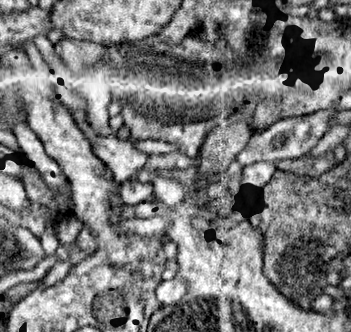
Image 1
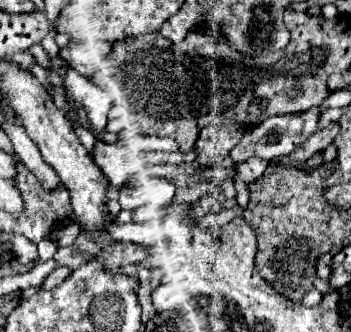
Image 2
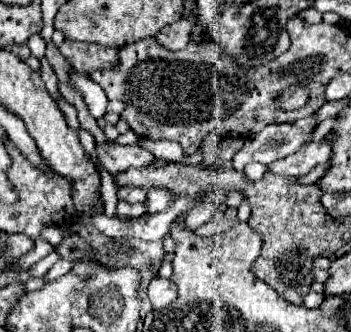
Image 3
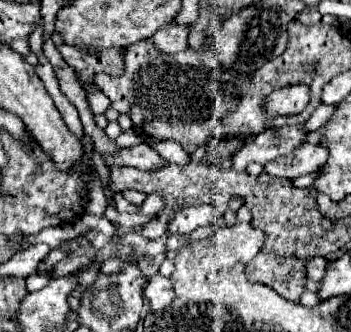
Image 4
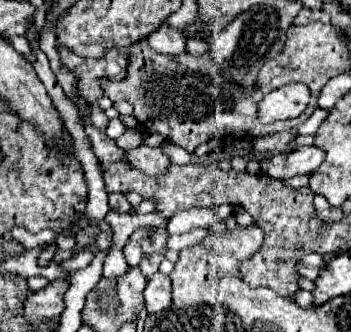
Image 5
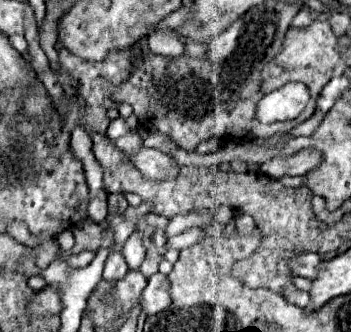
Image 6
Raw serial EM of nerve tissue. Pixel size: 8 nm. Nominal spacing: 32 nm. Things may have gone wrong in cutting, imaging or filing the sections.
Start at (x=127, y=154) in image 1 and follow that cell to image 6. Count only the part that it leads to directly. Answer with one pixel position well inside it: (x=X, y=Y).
(x=156, y=166)

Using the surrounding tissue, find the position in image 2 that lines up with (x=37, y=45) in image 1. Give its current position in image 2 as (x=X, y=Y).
(x=44, y=49)

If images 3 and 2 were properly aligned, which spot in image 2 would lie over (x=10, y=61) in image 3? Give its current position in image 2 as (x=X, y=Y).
(x=12, y=66)

